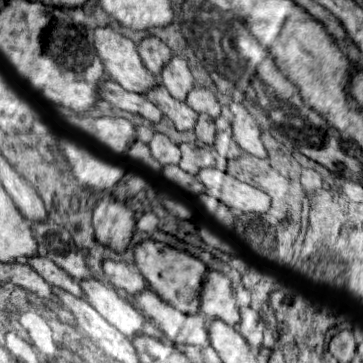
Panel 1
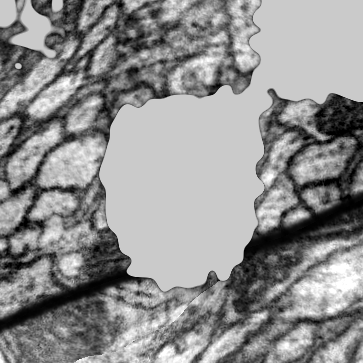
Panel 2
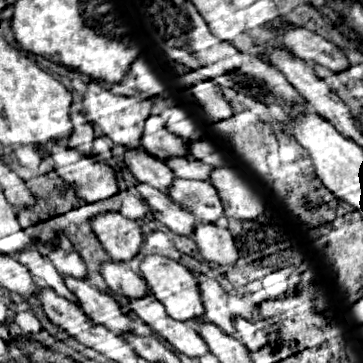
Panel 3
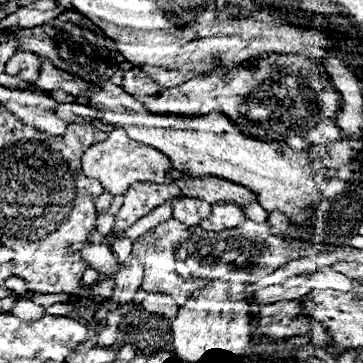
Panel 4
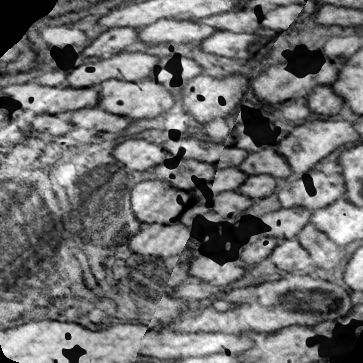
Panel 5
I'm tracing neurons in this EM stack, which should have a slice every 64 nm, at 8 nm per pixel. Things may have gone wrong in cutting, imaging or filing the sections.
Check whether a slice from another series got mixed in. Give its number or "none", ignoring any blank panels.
4

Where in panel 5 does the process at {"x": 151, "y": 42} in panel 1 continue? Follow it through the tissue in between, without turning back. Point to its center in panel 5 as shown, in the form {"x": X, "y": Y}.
{"x": 323, "y": 254}

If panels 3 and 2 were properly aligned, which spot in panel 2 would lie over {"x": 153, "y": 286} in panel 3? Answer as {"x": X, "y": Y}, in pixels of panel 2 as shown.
{"x": 82, "y": 132}

